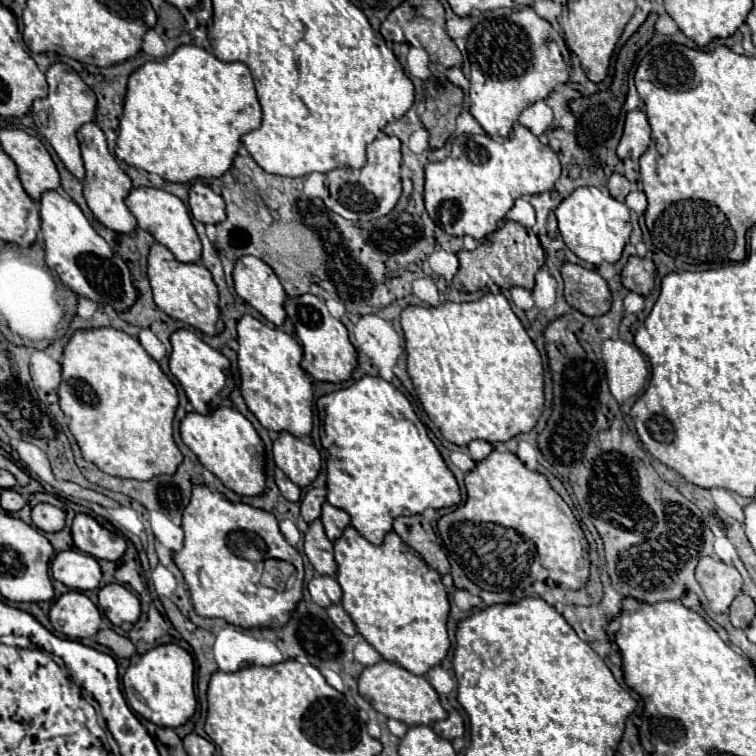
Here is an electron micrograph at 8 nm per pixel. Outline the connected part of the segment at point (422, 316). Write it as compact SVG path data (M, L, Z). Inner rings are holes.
M484 294L480 300L476 302L464 302L464 304L456 304L456 302L444 302L440 306L430 306L430 308L422 308L422 306L406 306L400 314L400 324L404 330L404 338L406 338L406 366L408 366L408 376L414 384L414 390L422 402L422 408L426 410L428 418L436 424L436 428L442 432L442 436L458 446L468 446L468 442L472 440L486 440L490 444L494 442L506 442L522 432L530 432L544 408L544 368L542 368L542 358L540 352L536 350L534 342L528 338L524 326L520 324L520 320L516 318L516 314L512 312L508 300L502 294Z

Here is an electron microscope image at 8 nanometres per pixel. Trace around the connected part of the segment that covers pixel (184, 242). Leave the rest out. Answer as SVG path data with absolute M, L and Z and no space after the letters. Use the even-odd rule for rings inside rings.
M140 186L140 188L132 188L124 202L126 202L128 210L136 216L138 226L142 230L150 232L156 242L164 244L174 254L176 260L198 262L198 254L202 254L202 244L198 242L198 234L192 226L190 214L188 214L188 210L186 210L186 206L182 204L180 198L176 198L174 194L170 194L166 190L160 190L160 188Z

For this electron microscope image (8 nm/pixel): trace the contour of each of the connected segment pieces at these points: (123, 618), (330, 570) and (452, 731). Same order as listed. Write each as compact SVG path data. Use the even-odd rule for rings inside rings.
M108 584L98 592L98 602L114 626L134 624L140 616L140 600L122 584Z
M314 520L308 526L308 532L304 534L304 554L308 556L310 564L318 574L324 574L330 578L336 576L336 562L332 552L334 552L332 542L326 538L322 530L322 522Z
M450 710L446 720L440 720L440 722L434 722L434 724L432 724L432 730L434 730L438 736L446 738L446 740L460 738L460 736L464 734L464 722L462 722L462 716L460 716L456 710Z

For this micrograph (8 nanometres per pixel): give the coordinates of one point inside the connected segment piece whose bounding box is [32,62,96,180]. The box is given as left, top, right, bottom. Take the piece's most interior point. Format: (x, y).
(69, 104)

